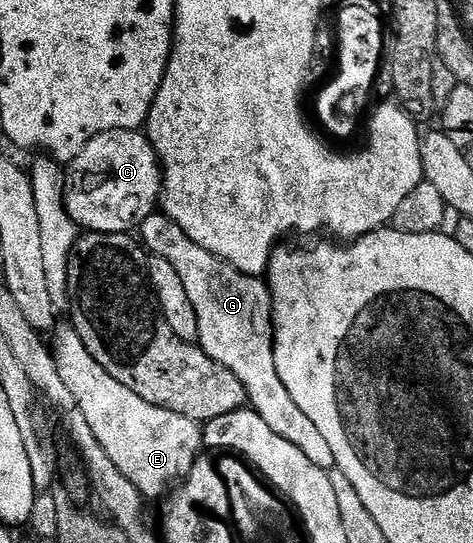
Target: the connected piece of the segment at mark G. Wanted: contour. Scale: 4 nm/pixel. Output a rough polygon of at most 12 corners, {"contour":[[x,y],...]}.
{"contour":[[164,213],[142,221],[171,261],[207,357],[311,465],[331,445],[279,381],[268,282],[239,273]]}

